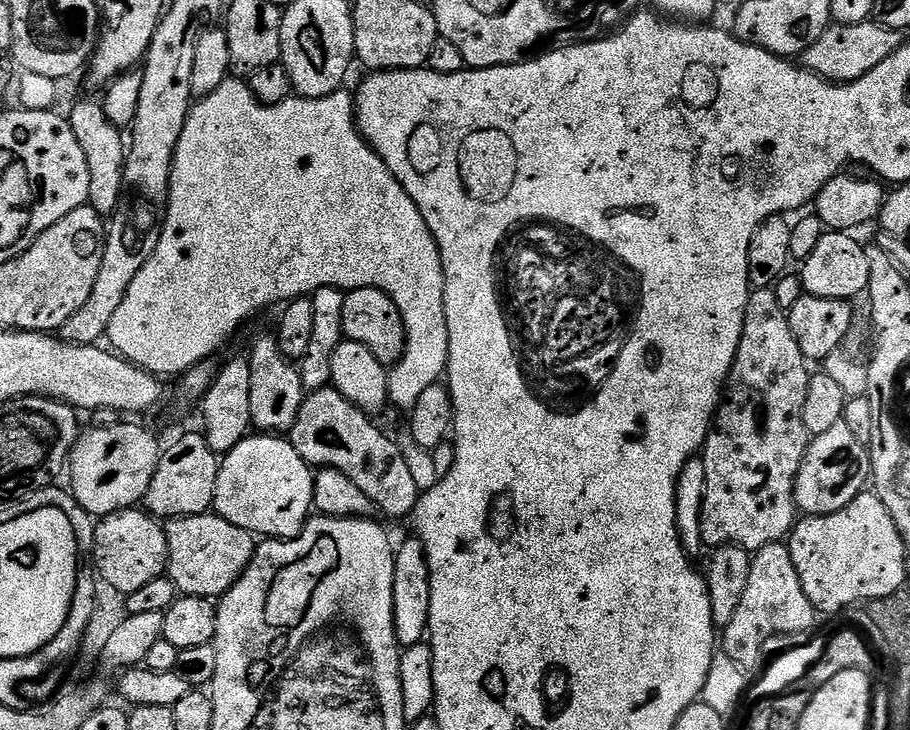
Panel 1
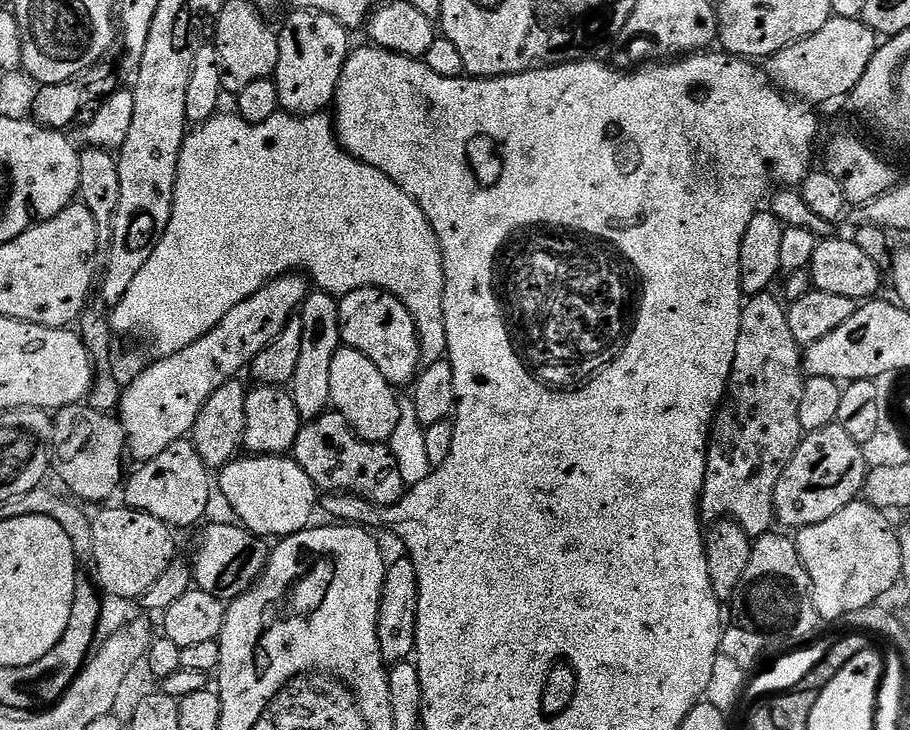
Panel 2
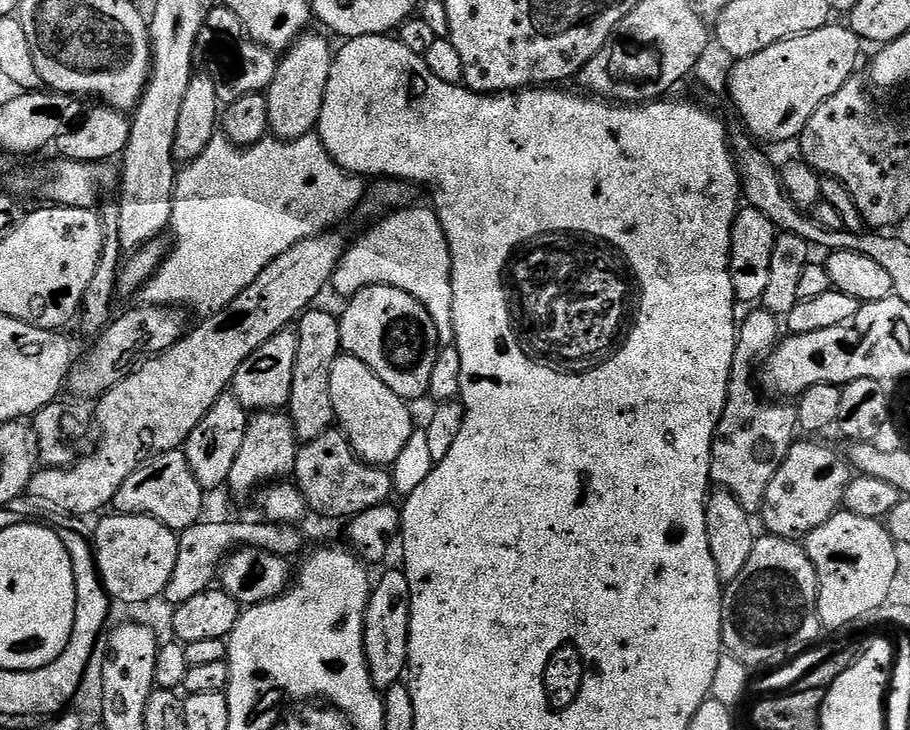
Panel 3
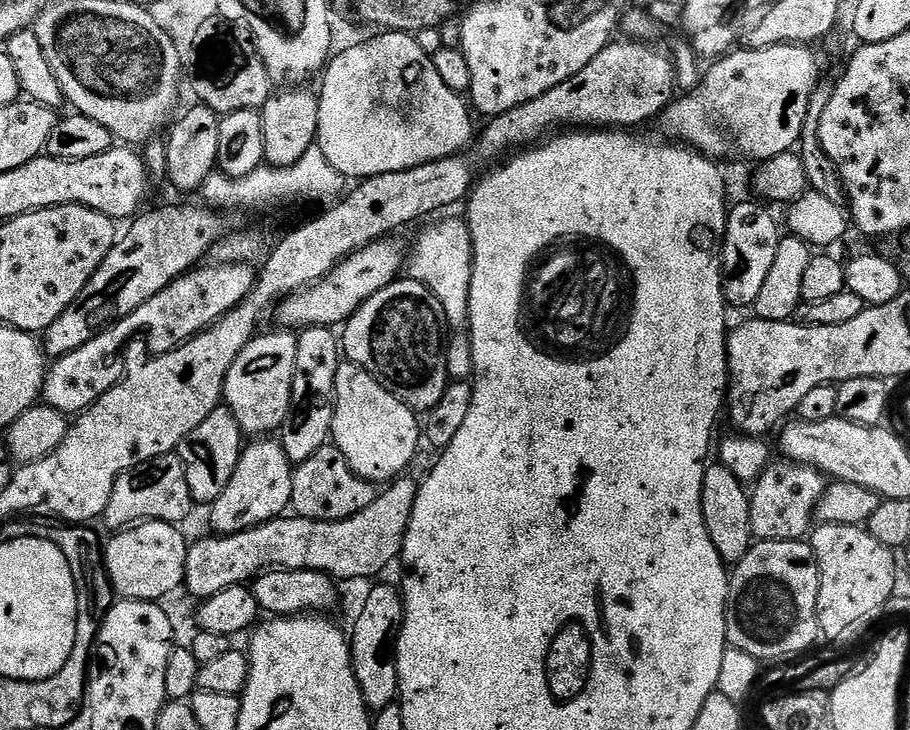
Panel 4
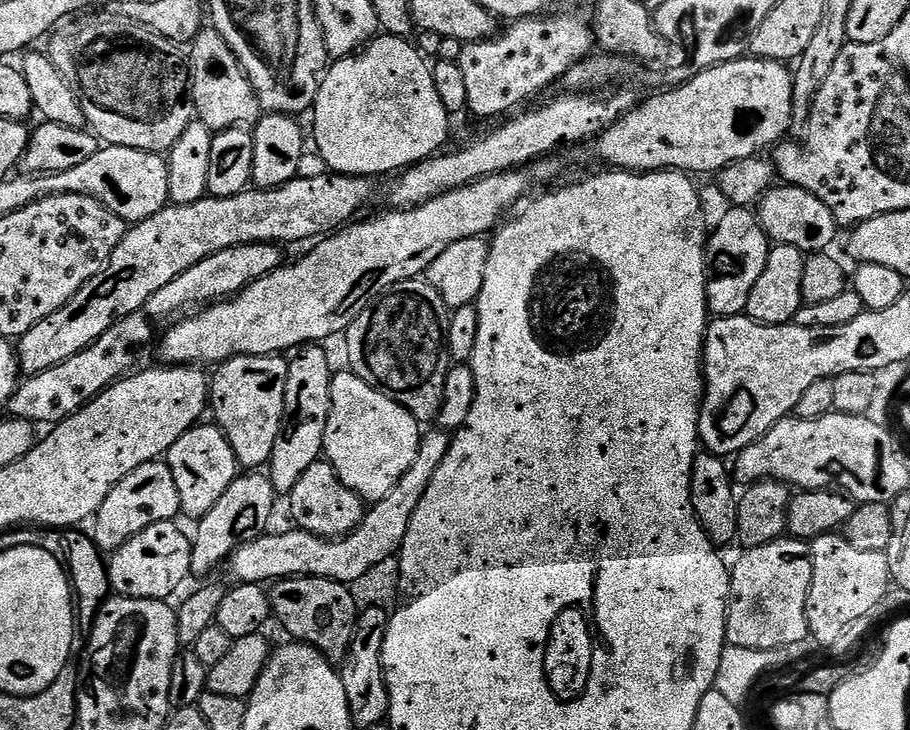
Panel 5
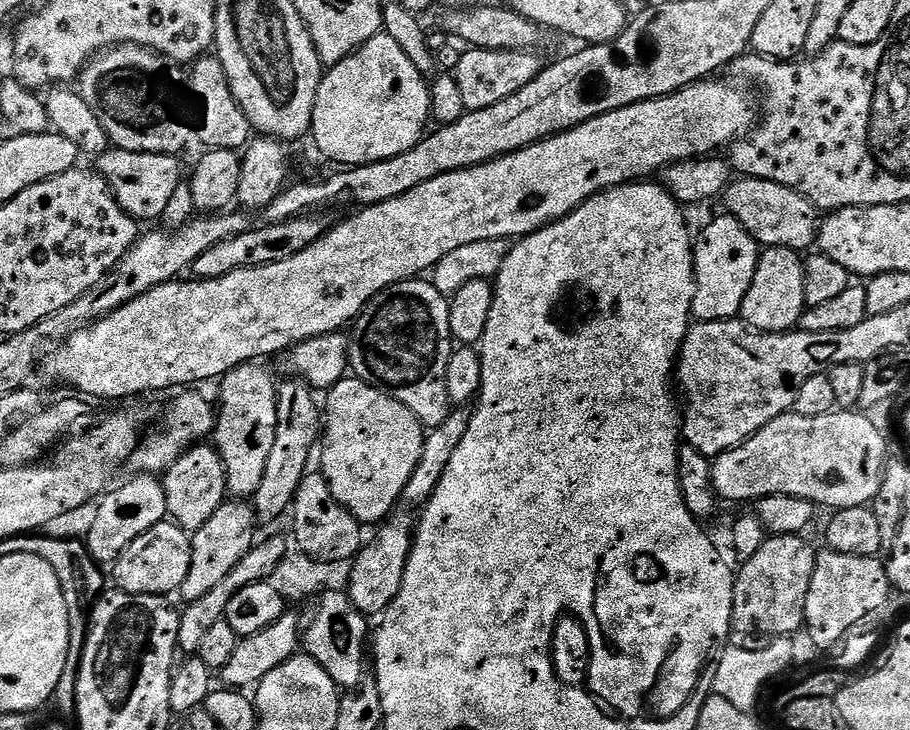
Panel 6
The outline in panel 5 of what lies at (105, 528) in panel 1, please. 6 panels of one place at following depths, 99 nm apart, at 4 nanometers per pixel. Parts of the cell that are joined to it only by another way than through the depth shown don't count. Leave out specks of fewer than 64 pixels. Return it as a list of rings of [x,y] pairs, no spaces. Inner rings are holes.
[[[160,518],[122,547],[108,560],[108,583],[118,596],[167,601],[182,578],[192,572],[192,540],[172,518]]]

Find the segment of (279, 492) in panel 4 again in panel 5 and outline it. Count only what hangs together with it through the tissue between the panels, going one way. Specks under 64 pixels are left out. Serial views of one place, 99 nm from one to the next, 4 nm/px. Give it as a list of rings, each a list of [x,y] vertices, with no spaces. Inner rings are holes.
[[[264,474],[237,475],[213,508],[199,517],[200,525],[192,540],[192,572],[199,577],[207,577],[207,572],[214,571],[223,560],[225,563],[240,545],[256,539],[269,527],[268,519],[272,516],[278,492],[267,475],[260,475]]]

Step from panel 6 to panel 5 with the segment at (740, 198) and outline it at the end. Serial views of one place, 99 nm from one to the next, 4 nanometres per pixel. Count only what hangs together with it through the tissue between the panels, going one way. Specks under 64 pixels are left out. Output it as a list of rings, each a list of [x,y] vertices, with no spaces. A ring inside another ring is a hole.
[[[773,186],[758,202],[758,215],[764,232],[773,245],[794,246],[798,251],[811,254],[828,252],[836,240],[838,225],[830,206],[814,194],[791,186]]]

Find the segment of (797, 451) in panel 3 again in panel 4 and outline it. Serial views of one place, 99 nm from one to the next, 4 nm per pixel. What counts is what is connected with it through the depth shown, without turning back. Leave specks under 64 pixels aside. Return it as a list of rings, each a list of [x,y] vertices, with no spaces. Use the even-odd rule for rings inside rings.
[[[789,460],[769,463],[749,493],[748,506],[753,537],[757,541],[803,539],[811,529],[810,522],[813,523],[814,520],[817,500],[824,493],[825,487],[823,473],[815,468]]]

